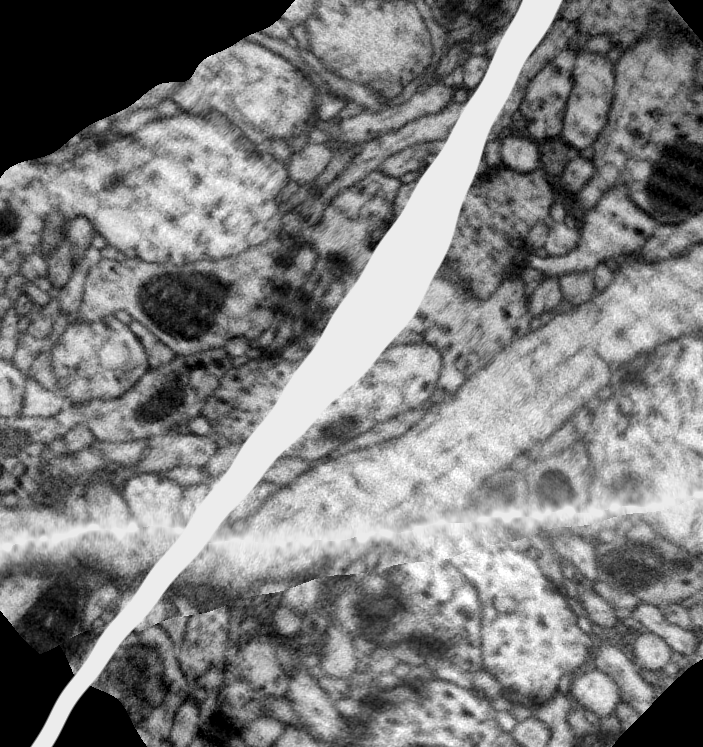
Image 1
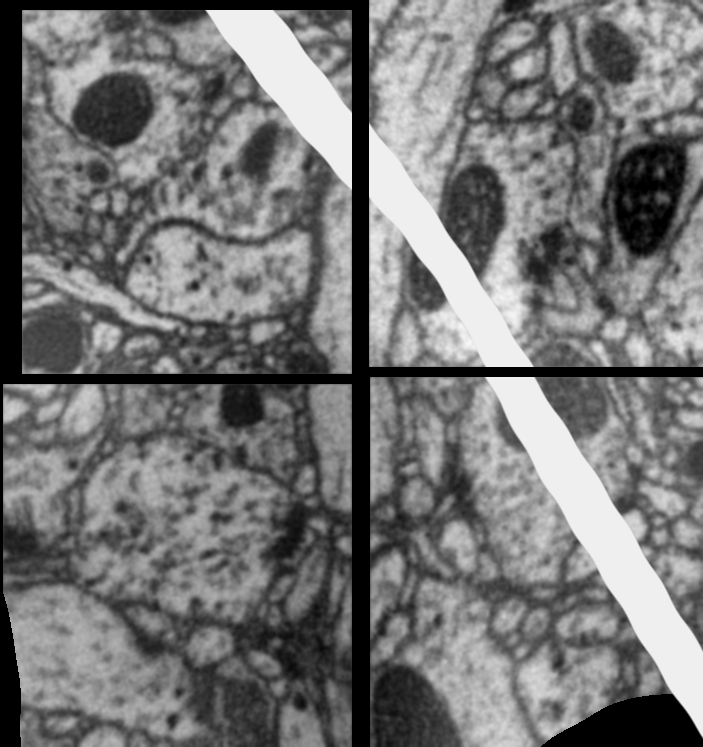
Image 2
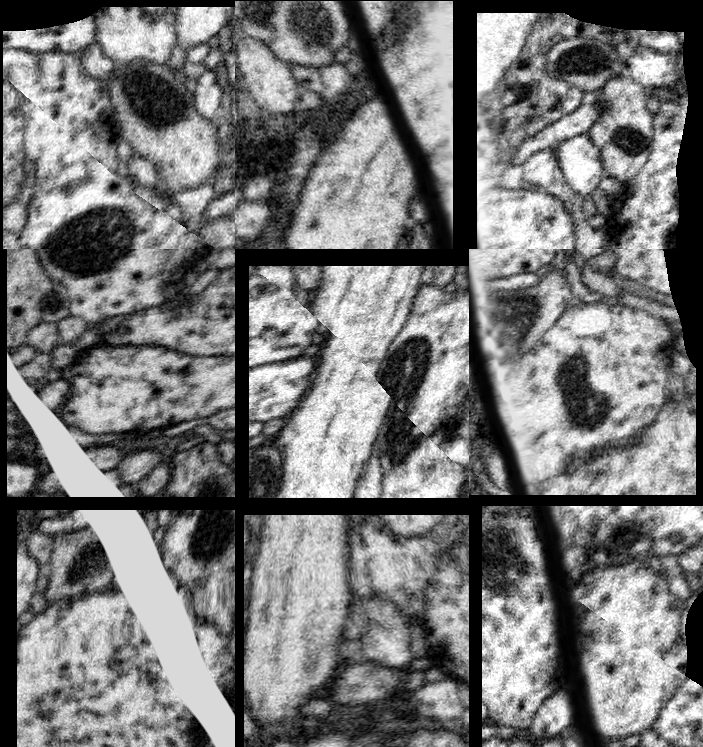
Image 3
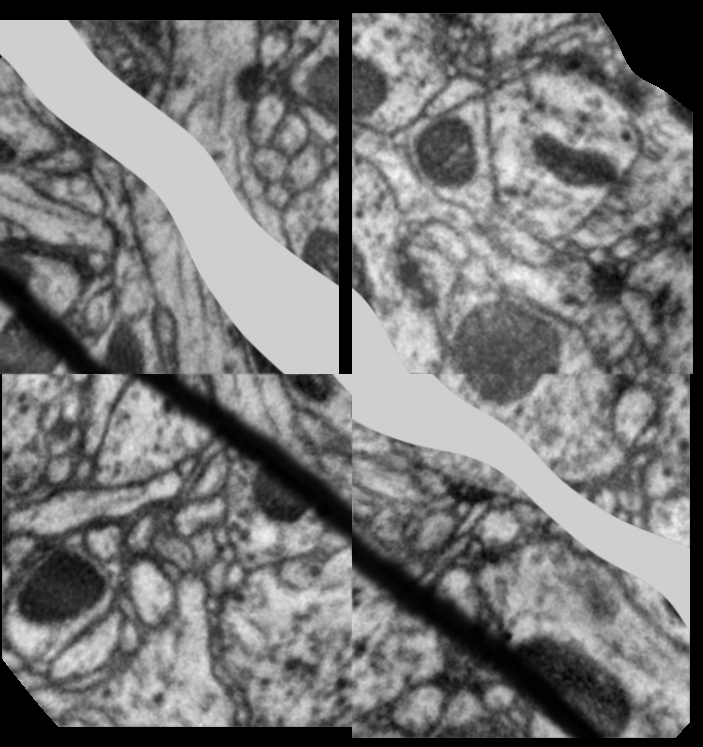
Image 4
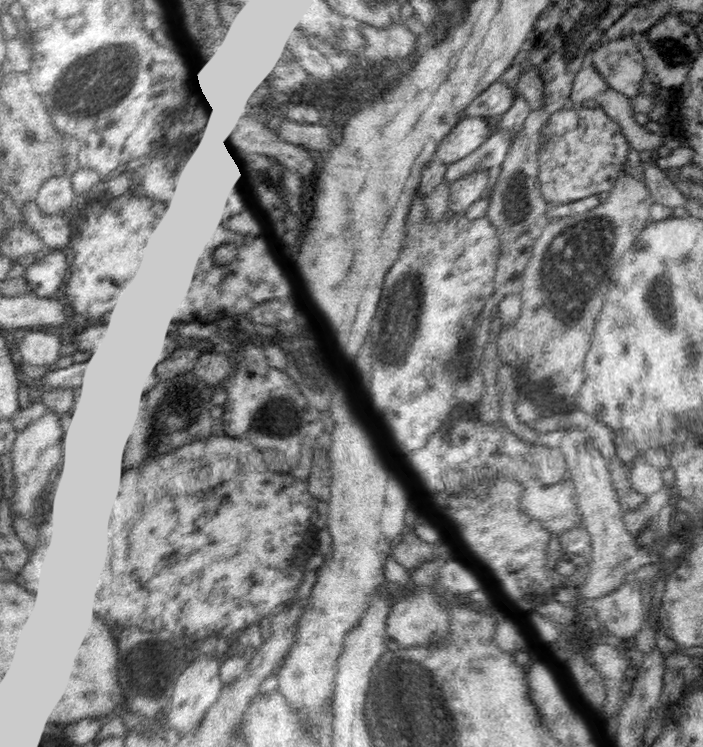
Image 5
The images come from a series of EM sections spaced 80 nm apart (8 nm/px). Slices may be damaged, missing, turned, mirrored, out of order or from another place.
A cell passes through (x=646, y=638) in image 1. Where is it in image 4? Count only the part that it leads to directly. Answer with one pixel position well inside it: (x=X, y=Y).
(x=108, y=542)

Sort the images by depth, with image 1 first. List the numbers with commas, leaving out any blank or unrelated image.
1, 5, 3, 2, 4

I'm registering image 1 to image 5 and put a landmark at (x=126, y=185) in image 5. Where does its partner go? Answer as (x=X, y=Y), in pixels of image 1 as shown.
(x=493, y=681)

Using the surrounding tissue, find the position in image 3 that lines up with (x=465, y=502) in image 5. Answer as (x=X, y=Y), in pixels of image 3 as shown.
(x=487, y=568)

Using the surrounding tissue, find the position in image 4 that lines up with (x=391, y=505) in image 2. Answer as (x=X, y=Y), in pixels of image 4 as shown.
(x=421, y=557)

